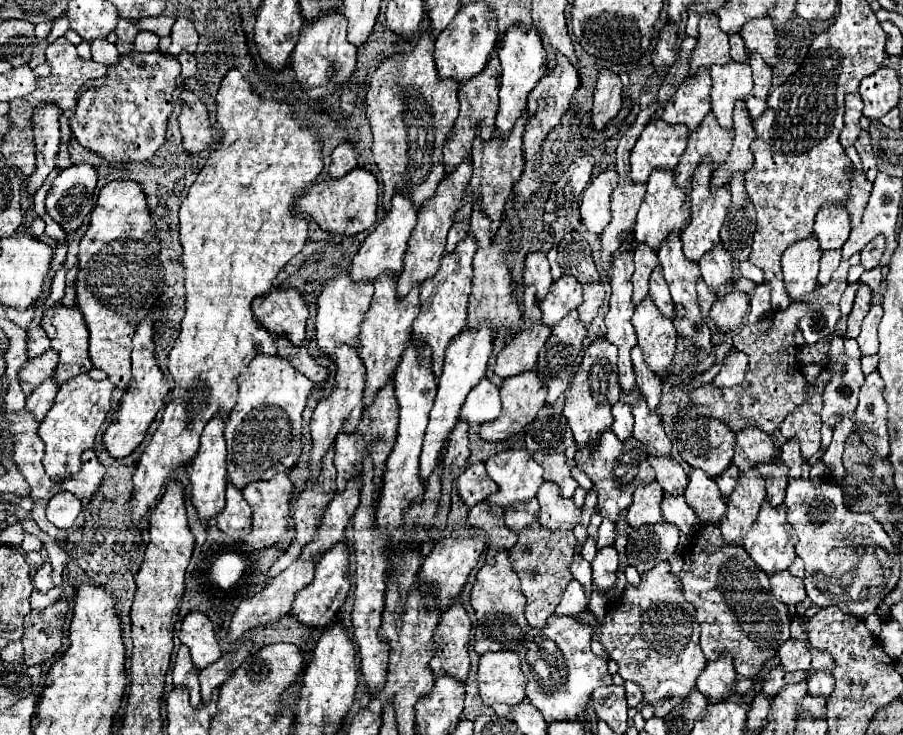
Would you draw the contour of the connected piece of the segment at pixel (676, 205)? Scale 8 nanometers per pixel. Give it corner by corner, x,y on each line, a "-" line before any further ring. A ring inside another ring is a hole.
658,167
652,171
648,179
648,189
642,199
636,225
634,225
634,239
636,243
646,243
648,247
658,249
670,231
682,231
688,215
690,215
690,201
688,201
686,191
676,185
674,171
666,171

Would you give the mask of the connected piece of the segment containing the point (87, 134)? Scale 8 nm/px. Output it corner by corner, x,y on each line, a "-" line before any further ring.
136,53
120,57
118,65
108,67
108,83
80,95
70,127
82,147
100,155
108,163
148,161
164,143
168,117
172,113
172,93
180,77
176,57
164,53

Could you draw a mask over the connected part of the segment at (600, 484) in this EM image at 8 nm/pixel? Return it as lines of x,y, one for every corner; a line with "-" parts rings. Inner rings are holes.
610,429
600,435
598,447
590,445
590,447
578,449
578,453
576,453
576,465
584,473
588,473
588,477
596,485
596,491
598,491
598,509
600,509
600,515
604,519
618,521
620,511
624,511
624,509
630,507
634,489
638,485
642,485
642,483
654,481
654,477
656,477
654,469
648,465
646,459
648,459
646,445
642,445
638,439
632,439
632,437
626,439
626,441
620,441
-
632,453
640,453
640,455
632,455

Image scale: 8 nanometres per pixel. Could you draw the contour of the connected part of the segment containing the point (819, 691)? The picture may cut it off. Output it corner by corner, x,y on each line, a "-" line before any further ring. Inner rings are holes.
816,671
808,675
808,691
812,695
828,697
834,687
834,675
830,671

